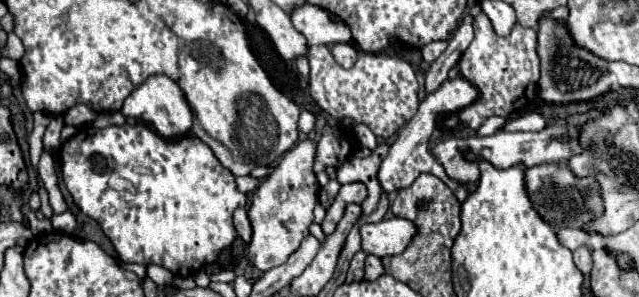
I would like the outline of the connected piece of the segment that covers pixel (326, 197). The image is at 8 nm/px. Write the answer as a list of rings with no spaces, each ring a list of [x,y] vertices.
[[[328,171],[328,173],[330,173],[330,183],[326,187],[322,187],[322,191],[320,191],[320,203],[324,209],[328,209],[332,205],[334,197],[338,195],[338,189],[340,189],[340,183],[336,183],[336,179],[334,179],[334,171]]]

